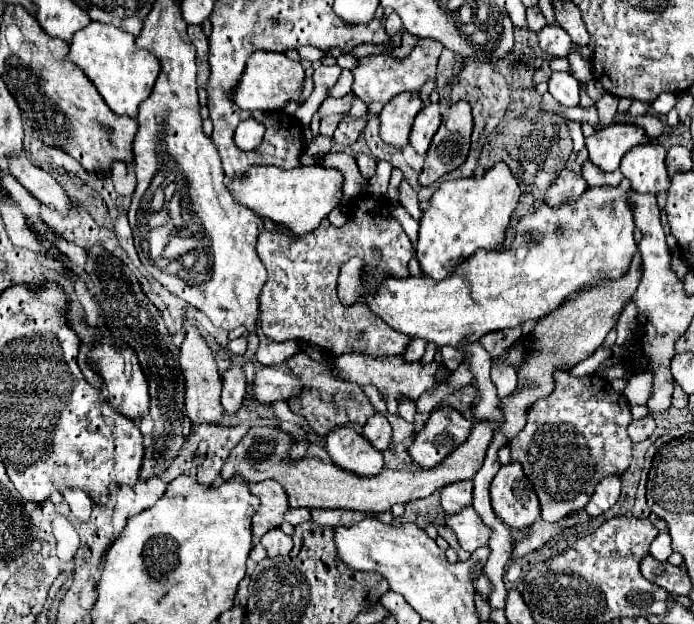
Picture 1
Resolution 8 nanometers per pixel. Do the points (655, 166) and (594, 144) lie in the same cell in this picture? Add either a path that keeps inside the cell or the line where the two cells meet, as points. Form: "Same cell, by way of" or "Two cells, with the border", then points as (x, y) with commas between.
Two cells, with the border (620, 169), (623, 156), (631, 148), (647, 140)

